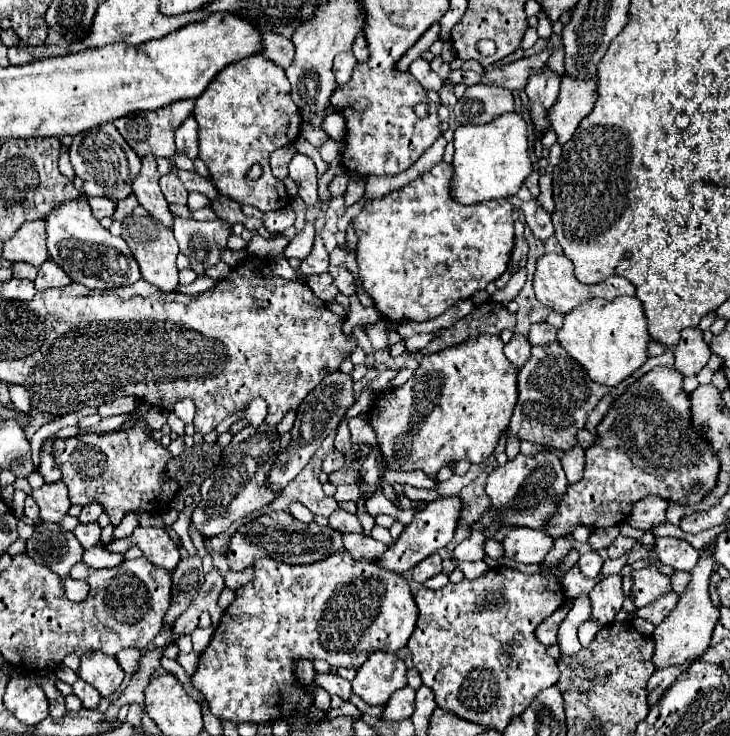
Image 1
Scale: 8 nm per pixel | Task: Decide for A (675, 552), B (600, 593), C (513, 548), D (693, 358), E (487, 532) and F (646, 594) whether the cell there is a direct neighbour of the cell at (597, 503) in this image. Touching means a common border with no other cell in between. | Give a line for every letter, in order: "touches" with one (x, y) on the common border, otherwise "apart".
A: apart
B: apart
C: touches (549, 533)
D: touches (677, 372)
E: touches (557, 505)
F: apart

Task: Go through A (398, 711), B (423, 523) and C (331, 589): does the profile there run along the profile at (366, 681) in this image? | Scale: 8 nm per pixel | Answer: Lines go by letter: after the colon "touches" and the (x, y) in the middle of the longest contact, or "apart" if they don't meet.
A: touches (393, 693)
B: apart
C: touches (373, 653)

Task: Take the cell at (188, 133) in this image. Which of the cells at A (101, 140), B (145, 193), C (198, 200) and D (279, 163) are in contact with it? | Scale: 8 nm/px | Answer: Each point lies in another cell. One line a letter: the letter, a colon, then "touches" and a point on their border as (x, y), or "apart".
A: apart
B: apart
C: apart
D: apart

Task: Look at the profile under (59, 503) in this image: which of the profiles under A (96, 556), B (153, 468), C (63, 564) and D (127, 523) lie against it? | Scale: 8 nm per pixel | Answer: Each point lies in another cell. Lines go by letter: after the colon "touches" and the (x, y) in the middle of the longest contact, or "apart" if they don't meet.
A: apart
B: touches (67, 491)
C: touches (49, 521)
D: apart

